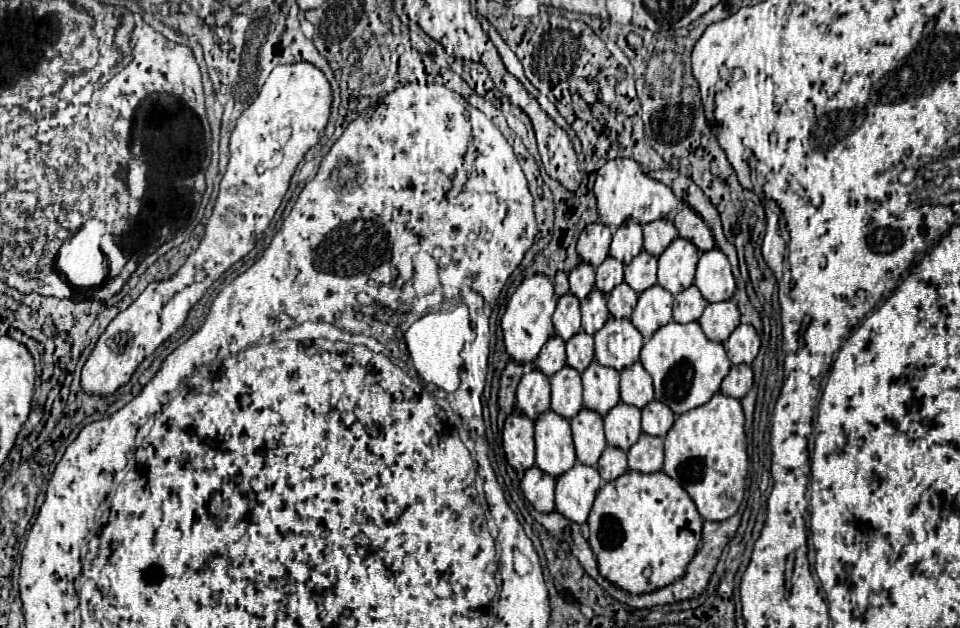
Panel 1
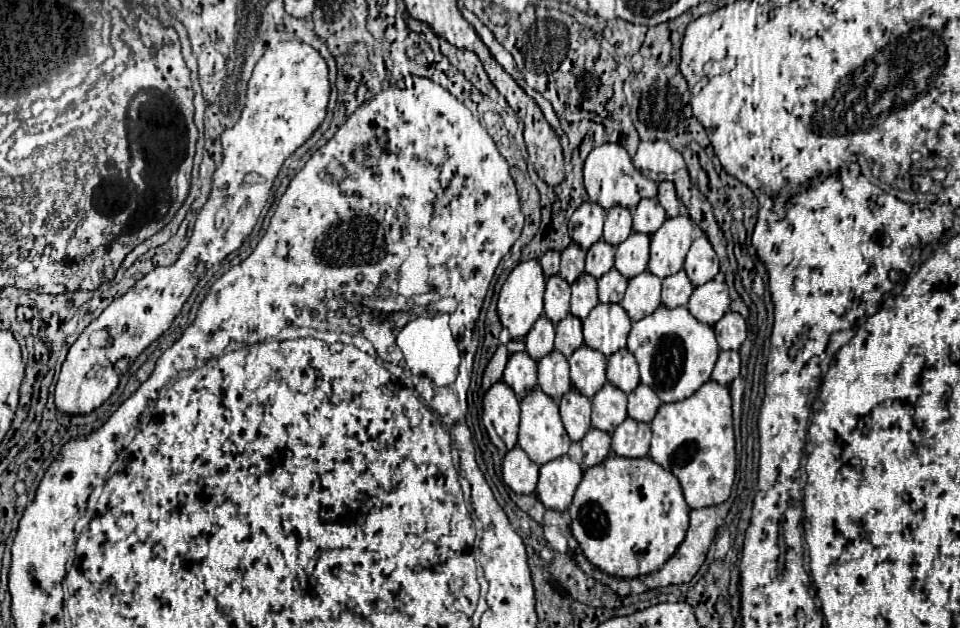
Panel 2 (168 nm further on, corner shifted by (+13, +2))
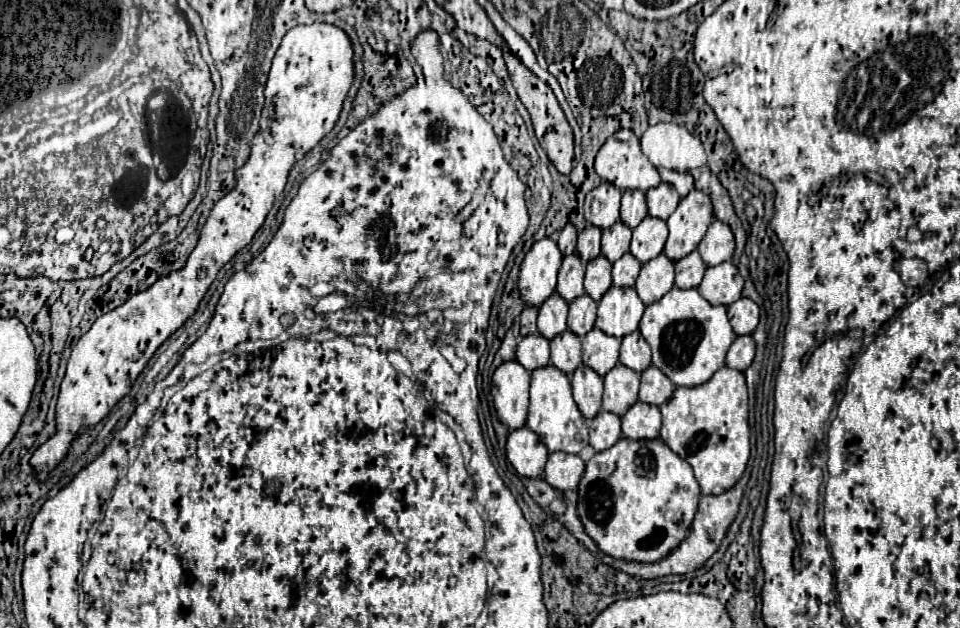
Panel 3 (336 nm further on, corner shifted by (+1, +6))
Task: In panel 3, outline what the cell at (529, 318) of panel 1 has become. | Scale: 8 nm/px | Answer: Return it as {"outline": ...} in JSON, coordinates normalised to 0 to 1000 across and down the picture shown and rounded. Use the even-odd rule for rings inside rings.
{"outline":[[[574,377],[557,384],[543,419],[541,435],[541,463],[547,486],[561,489],[572,467],[578,463],[580,432],[584,425],[584,400]]]}

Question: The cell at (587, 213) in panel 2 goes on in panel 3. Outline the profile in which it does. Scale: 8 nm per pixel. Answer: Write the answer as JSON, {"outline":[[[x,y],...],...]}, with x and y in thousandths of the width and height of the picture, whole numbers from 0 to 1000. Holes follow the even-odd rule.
{"outline":[[[628,288],[609,314],[611,355],[632,365],[641,352],[645,352],[645,320],[647,320],[647,304],[639,291]]]}

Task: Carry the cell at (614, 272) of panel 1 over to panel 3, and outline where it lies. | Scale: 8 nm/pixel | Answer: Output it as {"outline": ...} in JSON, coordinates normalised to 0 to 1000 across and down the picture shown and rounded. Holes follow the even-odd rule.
{"outline":[[[643,352],[634,365],[628,365],[626,406],[630,406],[639,419],[643,416],[643,409],[655,400],[655,384],[657,384],[657,365],[649,352]]]}

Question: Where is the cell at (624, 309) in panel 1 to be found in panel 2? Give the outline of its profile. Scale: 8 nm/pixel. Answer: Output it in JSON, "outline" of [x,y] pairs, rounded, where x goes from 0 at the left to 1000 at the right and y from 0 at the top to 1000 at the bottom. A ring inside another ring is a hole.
{"outline":[[[636,428],[634,435],[630,435],[624,444],[624,479],[630,486],[645,482],[651,470],[651,460],[653,460],[651,441],[647,441],[647,435],[643,435],[643,428]]]}

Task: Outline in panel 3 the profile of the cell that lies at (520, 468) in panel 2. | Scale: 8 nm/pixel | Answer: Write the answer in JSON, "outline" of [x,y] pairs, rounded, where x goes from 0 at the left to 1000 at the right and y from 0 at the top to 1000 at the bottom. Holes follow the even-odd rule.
{"outline":[[[543,680],[528,696],[528,731],[545,760],[564,760],[572,718],[559,689],[551,680]]]}

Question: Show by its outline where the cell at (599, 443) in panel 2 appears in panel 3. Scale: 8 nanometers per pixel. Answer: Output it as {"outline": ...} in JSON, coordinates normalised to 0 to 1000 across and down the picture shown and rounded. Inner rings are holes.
{"outline":[[[624,654],[618,667],[611,670],[614,677],[614,705],[620,718],[634,715],[647,696],[647,664],[634,654]]]}

